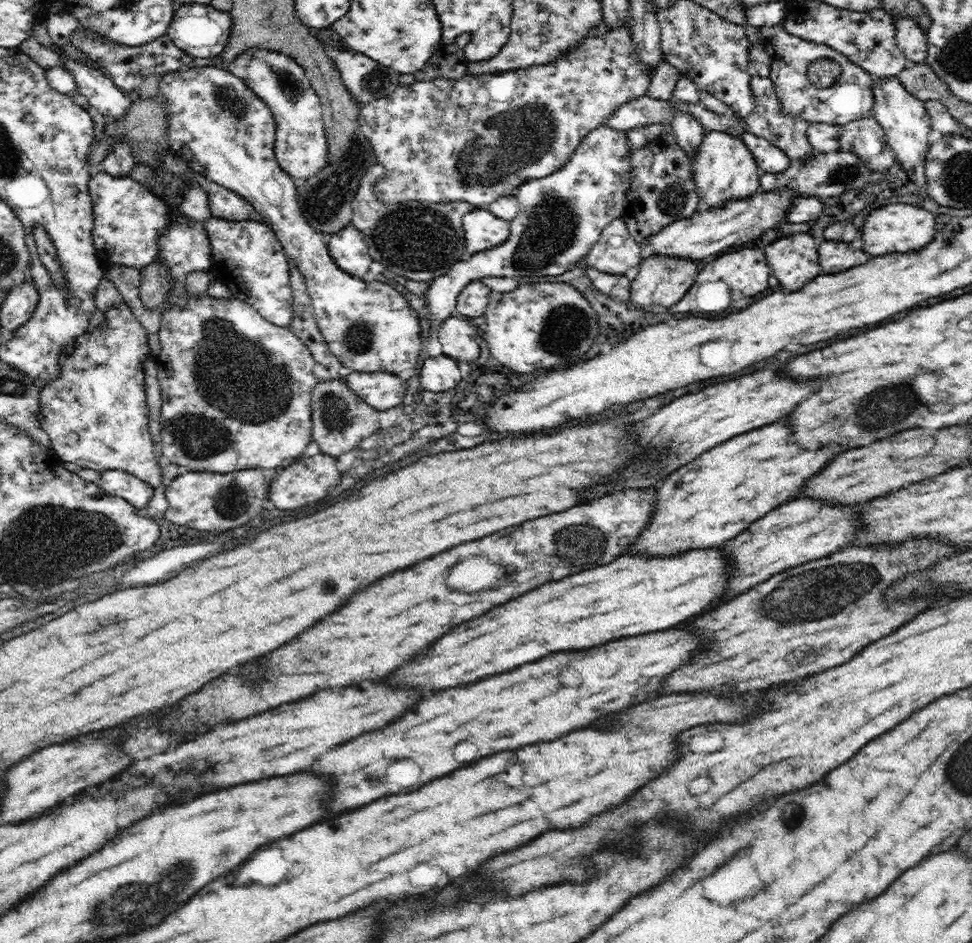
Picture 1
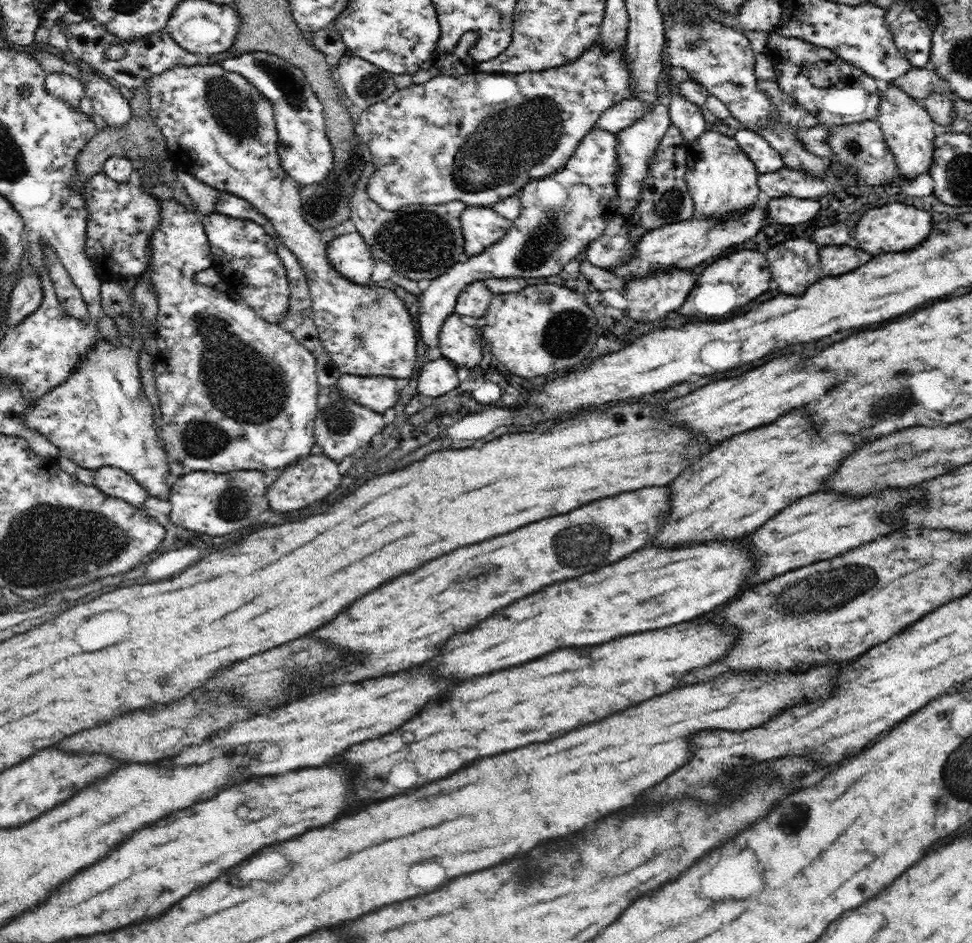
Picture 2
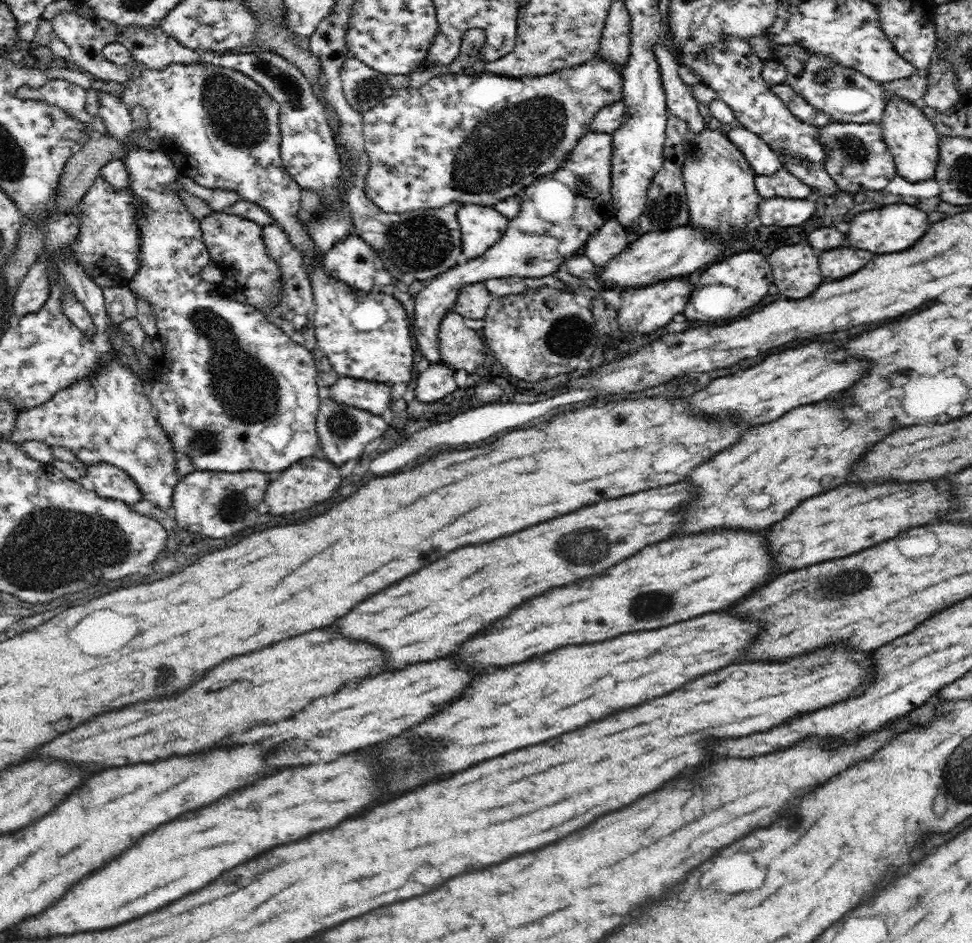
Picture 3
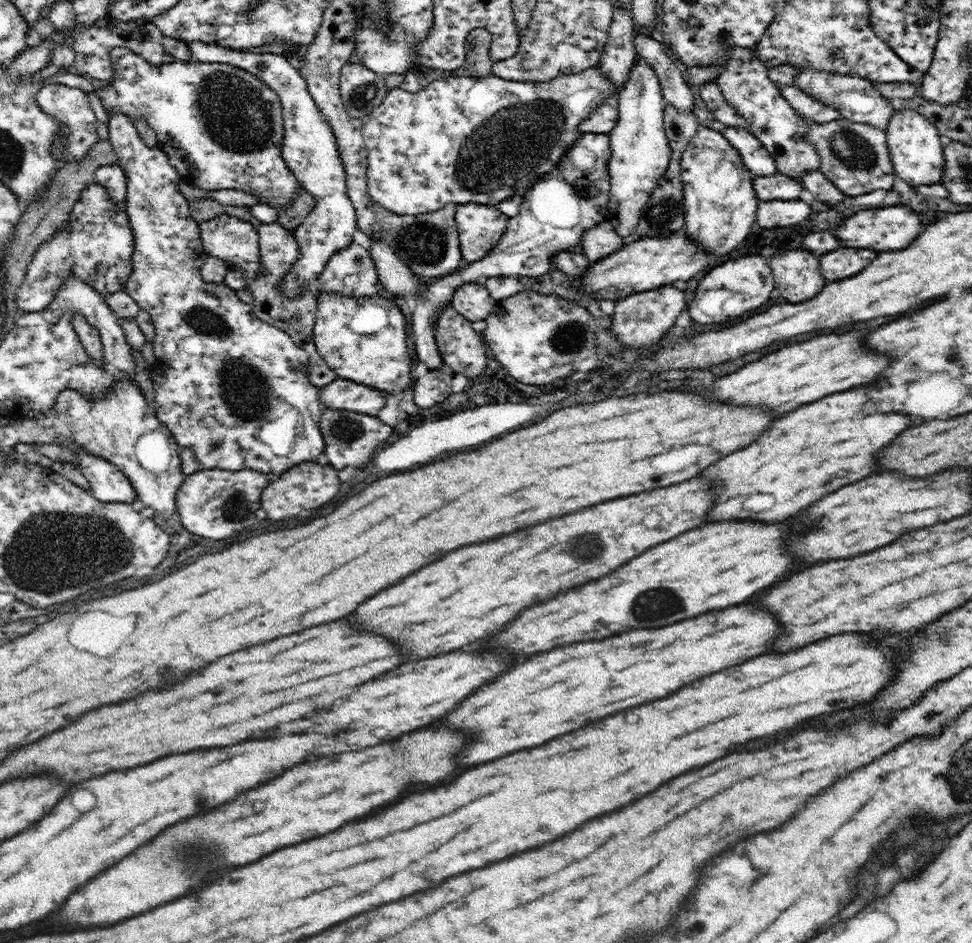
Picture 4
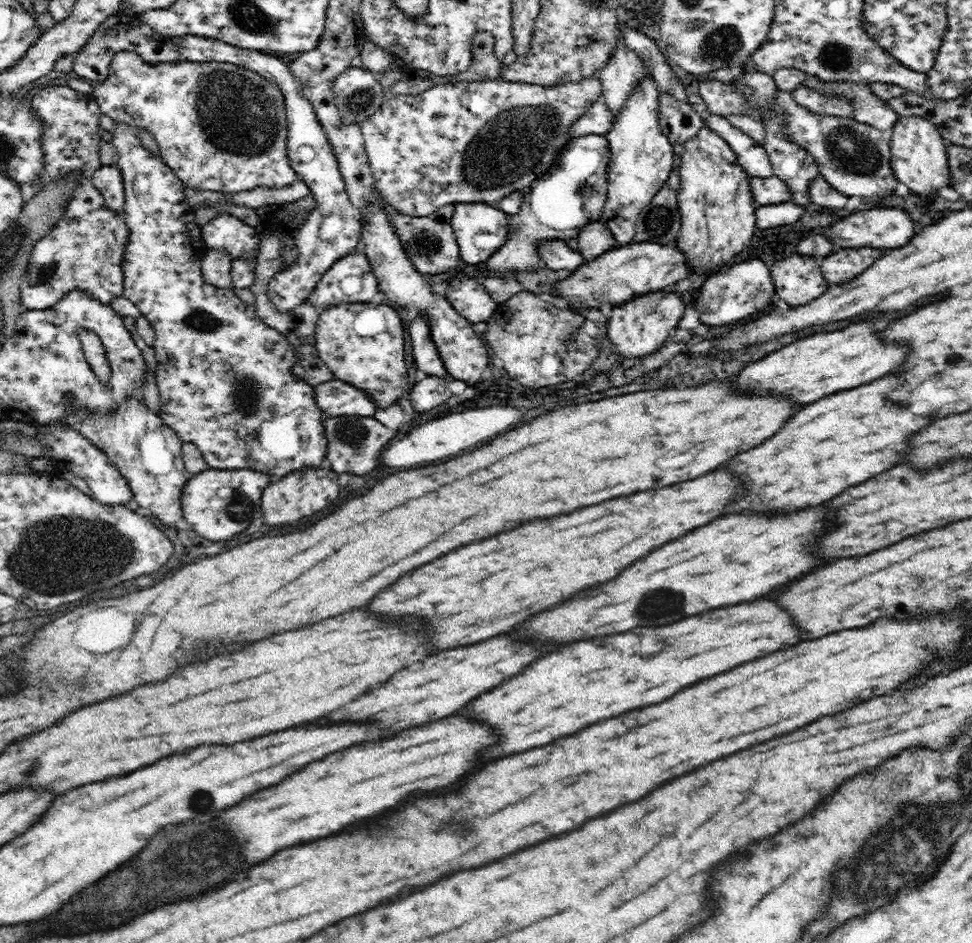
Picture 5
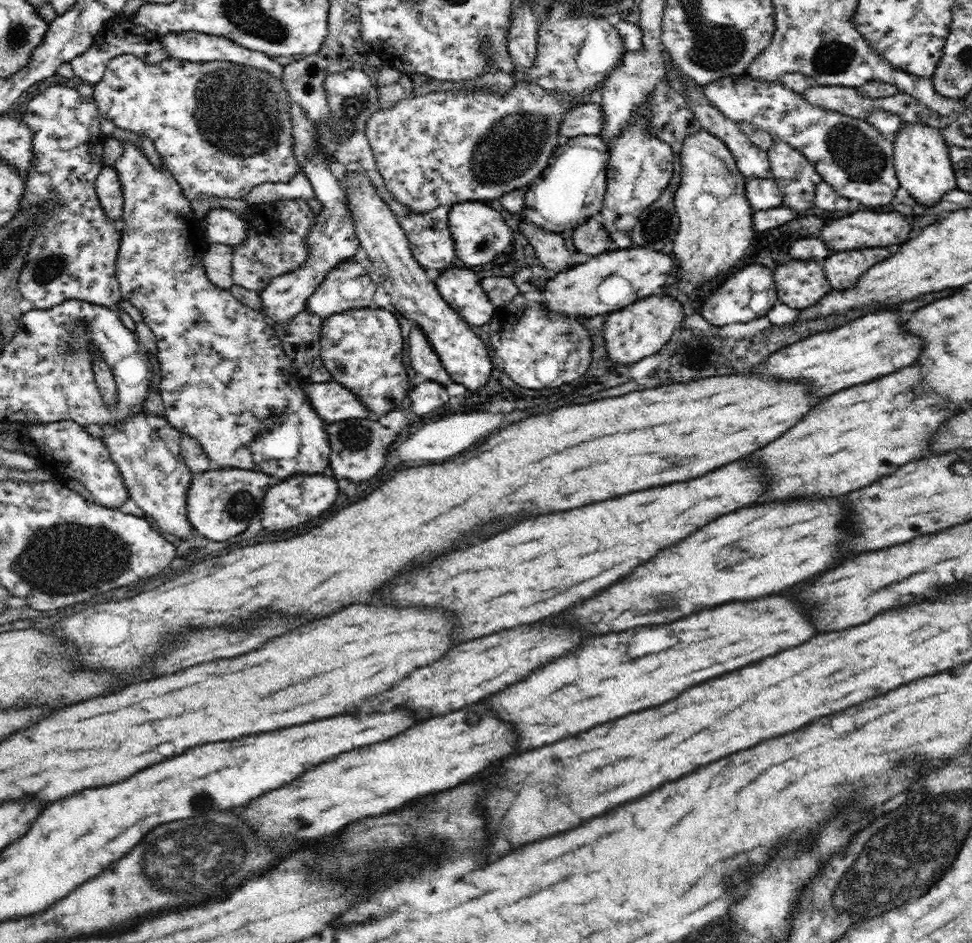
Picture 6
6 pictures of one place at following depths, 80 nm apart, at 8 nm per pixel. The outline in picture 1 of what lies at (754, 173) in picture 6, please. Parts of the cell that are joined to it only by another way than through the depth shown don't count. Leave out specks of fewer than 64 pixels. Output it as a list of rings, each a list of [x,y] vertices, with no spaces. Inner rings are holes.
[[[744,131],[740,138],[754,155],[761,173],[779,173],[788,168],[790,160],[786,153],[769,140],[751,134],[750,131]]]

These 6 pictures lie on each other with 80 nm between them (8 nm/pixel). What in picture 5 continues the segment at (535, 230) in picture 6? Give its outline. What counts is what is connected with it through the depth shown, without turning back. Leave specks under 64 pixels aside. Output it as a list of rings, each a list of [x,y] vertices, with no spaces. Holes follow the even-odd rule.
[[[558,239],[540,241],[538,252],[542,264],[553,271],[570,270],[572,272],[586,262],[579,251],[570,249],[566,241],[559,241]]]

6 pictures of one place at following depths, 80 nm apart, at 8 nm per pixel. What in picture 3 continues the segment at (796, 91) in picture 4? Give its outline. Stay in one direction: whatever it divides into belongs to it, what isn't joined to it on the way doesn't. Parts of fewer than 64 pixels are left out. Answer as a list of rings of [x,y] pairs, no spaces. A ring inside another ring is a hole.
[[[782,83],[770,85],[770,87],[784,101],[784,105],[790,109],[792,117],[818,127],[826,126],[831,122],[830,115],[812,107],[801,94],[794,92],[791,86]]]

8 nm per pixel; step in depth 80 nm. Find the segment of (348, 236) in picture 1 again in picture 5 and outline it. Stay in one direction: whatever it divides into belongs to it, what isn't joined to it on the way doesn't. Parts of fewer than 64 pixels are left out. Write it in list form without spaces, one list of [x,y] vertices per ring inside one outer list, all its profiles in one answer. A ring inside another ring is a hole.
[[[358,251],[346,254],[345,257],[338,258],[336,262],[318,281],[316,288],[309,296],[309,301],[319,310],[326,306],[338,306],[338,304],[348,304],[348,302],[372,302],[372,298],[379,292],[379,284],[372,270],[365,253]]]

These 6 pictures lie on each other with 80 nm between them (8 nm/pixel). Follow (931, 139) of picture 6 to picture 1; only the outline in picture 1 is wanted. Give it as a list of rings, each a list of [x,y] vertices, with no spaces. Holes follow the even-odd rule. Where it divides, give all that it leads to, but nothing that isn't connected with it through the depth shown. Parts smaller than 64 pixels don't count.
[[[896,76],[892,78],[874,78],[872,80],[872,93],[874,93],[872,116],[883,128],[886,140],[903,168],[914,170],[917,164],[925,162],[930,145],[928,137],[931,131],[931,118],[927,113],[925,103],[916,98],[909,90],[906,90],[906,87],[902,86],[899,77]]]

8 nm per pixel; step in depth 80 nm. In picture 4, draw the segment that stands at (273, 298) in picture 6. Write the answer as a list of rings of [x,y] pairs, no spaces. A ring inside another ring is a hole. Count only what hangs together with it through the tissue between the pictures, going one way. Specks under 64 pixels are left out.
[[[188,41],[187,47],[192,60],[202,63],[226,63],[240,67],[270,86],[280,99],[283,113],[283,140],[280,142],[282,156],[288,169],[296,176],[300,188],[315,198],[314,210],[297,226],[293,233],[299,253],[292,268],[286,272],[279,284],[279,290],[287,298],[298,296],[304,284],[315,287],[319,276],[332,254],[350,246],[352,234],[356,232],[356,211],[348,198],[346,173],[331,126],[308,92],[307,82],[288,55],[274,53],[243,52],[217,45]]]

